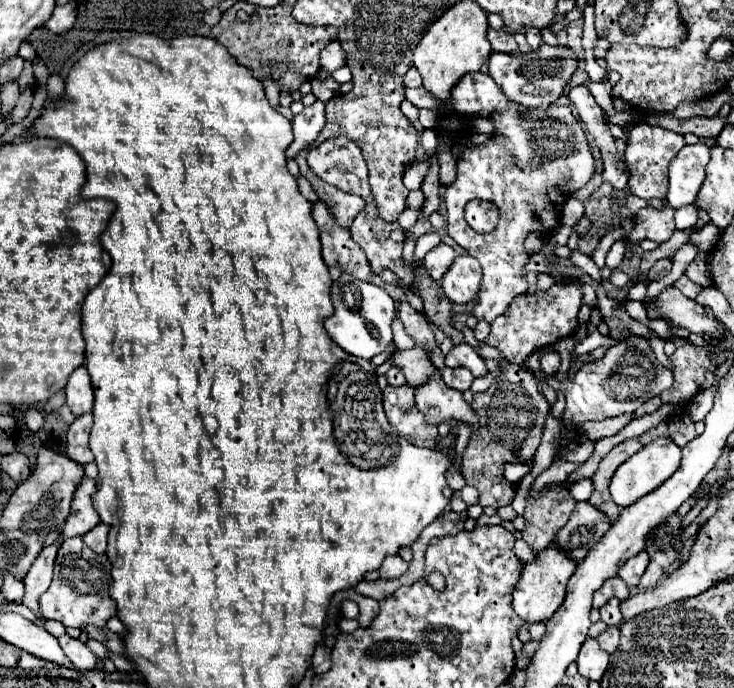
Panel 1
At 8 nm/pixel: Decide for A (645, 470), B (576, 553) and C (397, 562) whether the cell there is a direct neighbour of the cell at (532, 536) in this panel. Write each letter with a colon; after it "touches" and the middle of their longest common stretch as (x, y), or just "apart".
A: apart
B: touches (566, 522)
C: apart

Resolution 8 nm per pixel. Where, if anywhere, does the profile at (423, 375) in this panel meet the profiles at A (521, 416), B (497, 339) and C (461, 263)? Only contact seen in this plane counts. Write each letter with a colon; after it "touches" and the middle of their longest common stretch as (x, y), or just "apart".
A: apart
B: apart
C: apart

